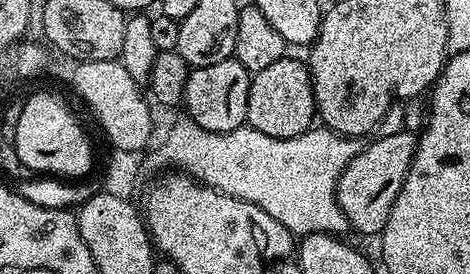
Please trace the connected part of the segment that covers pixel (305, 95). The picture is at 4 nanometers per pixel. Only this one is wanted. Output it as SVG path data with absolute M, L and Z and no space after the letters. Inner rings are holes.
M290 59L272 62L272 66L264 66L264 70L253 73L250 78L246 124L272 138L296 138L296 134L307 132L316 120L310 69L303 61L301 64Z

